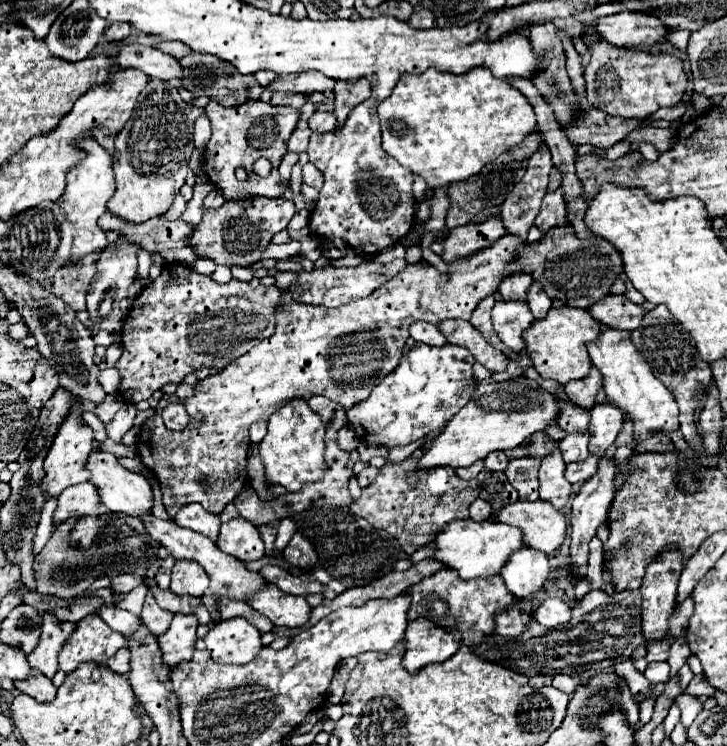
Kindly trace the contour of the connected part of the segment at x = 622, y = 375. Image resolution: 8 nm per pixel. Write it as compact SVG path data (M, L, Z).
M603 329L599 339L589 343L589 357L593 365L603 375L603 389L607 399L625 411L625 415L633 423L633 441L641 443L649 437L671 437L671 433L679 431L679 409L677 403L667 391L667 387L651 373L651 367L643 359L641 351L631 343L629 331L619 329Z

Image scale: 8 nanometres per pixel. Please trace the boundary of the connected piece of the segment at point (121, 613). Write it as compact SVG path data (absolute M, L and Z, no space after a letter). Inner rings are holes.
M101 607L99 615L111 629L123 633L127 639L133 639L135 631L139 631L141 627L141 619L137 615L119 607Z

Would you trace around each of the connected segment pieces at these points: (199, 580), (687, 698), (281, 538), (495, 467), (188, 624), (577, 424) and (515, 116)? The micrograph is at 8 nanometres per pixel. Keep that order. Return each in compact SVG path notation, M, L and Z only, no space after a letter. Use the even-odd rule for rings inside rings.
M175 561L171 575L171 591L175 595L201 597L209 587L209 575L195 561Z
M681 693L679 697L675 697L673 705L677 705L681 709L681 723L685 727L689 727L689 723L693 723L697 713L701 711L701 703L693 695L687 695L687 693Z
M285 518L280 523L275 540L275 547L278 551L282 551L297 532L297 524L292 519Z
M495 451L495 453L487 455L485 469L489 469L489 471L505 471L507 469L507 463L509 463L507 455L503 451Z
M175 615L171 621L171 627L157 637L163 661L171 667L175 667L181 661L191 659L195 651L197 641L197 619L193 615Z
M555 397L555 401L559 403L559 419L557 425L561 429L565 429L567 433L571 431L587 431L589 425L589 413L585 409L581 409L579 405L571 405L559 397Z
M473 67L473 71L467 71L463 75L455 75L455 73L441 73L441 71L435 71L435 69L427 69L423 75L413 75L413 73L403 73L393 89L393 93L379 103L377 107L377 113L379 113L379 119L381 119L381 133L383 133L383 149L395 157L403 167L411 169L413 175L421 177L427 181L429 187L443 187L443 185L449 185L449 183L455 183L455 181L463 181L463 179L469 179L471 175L475 175L477 171L483 169L485 163L497 159L501 153L505 151L511 151L513 147L517 147L519 143L525 141L525 137L535 129L537 125L537 119L535 119L535 113L533 113L533 107L529 105L529 101L515 89L511 87L507 81L503 79L495 79L491 75L491 71L487 71L485 67Z

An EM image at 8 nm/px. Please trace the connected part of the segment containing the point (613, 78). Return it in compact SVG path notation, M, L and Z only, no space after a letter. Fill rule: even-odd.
M597 35L591 47L589 65L585 67L585 81L587 101L591 107L625 119L645 119L661 107L673 107L681 103L689 87L689 75L677 55L615 47L605 43L601 35Z

